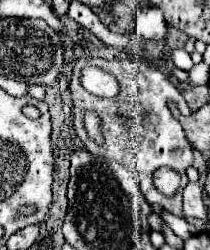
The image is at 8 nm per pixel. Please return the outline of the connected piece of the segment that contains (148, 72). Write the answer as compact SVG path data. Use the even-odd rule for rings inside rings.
M81 57L75 61L73 65L73 75L69 81L69 89L71 89L71 99L73 99L73 115L75 115L75 131L77 137L83 141L85 149L91 151L93 155L101 155L101 157L109 157L109 159L117 159L123 161L125 167L135 173L135 177L141 183L141 191L145 195L145 199L153 205L161 205L163 209L167 209L169 213L181 217L181 191L187 185L187 175L185 169L193 165L193 147L185 137L185 131L181 127L181 123L171 115L171 111L167 109L167 101L175 99L179 109L185 111L185 115L191 113L185 97L179 93L179 89L153 65L149 65L147 61L131 61L131 59L123 59L123 61L107 61L107 59L89 59L89 57ZM85 65L95 65L101 67L103 71L111 73L113 77L117 77L119 85L121 85L121 93L115 99L97 99L91 93L85 93L85 89L79 83L79 73L81 67ZM85 109L93 109L99 111L101 119L103 119L103 133L105 133L105 143L103 145L95 145L89 143L87 135L85 135L85 127L83 127L83 111ZM159 167L173 167L181 173L181 189L173 195L173 197L165 197L161 195L155 185L153 185L153 171Z

